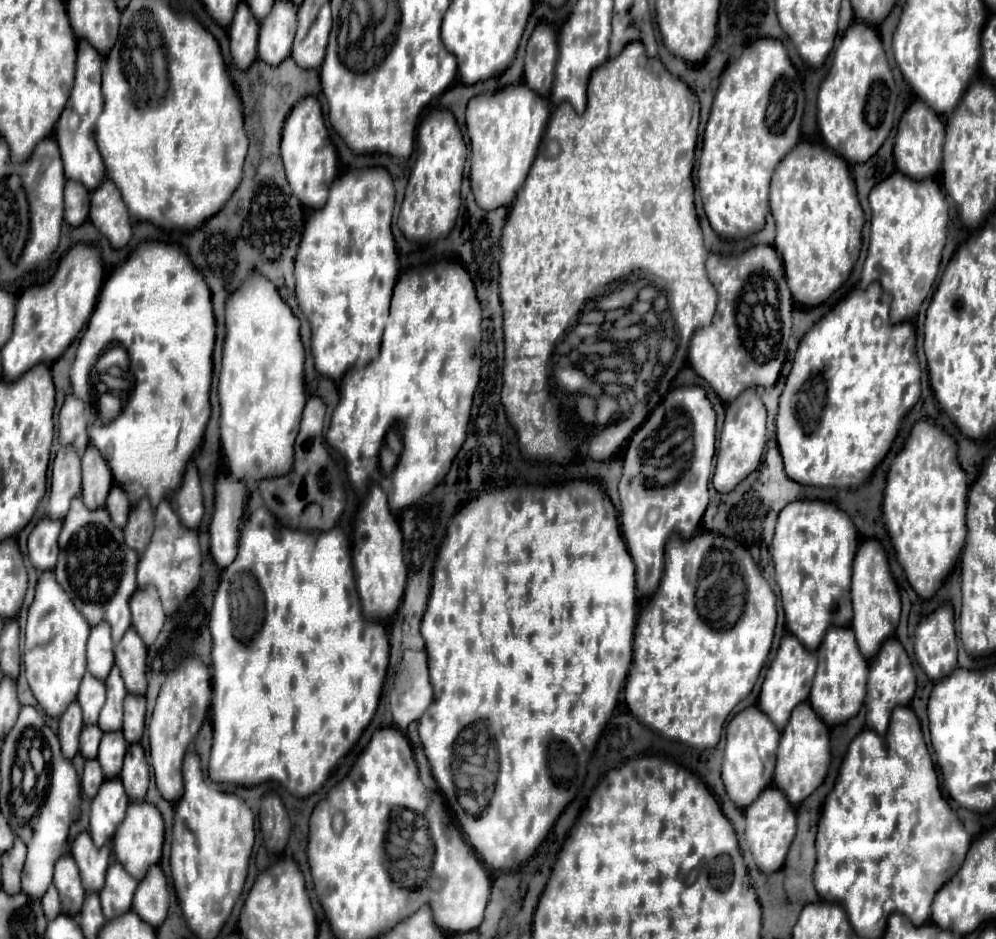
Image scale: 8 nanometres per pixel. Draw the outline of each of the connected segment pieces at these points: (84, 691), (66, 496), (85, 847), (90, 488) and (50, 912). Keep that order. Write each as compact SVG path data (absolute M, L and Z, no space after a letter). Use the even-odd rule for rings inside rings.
M86 672L78 692L78 704L82 706L86 726L98 722L98 714L104 706L104 700L106 700L106 686L98 678L94 678L90 672Z
M60 448L52 468L52 488L48 514L54 520L64 520L70 500L80 494L80 454L72 448Z
M82 832L72 844L72 856L80 868L82 886L86 894L98 894L104 888L110 846L96 848L88 832Z
M94 446L82 454L82 498L88 510L104 508L112 488L112 472Z
M52 884L52 886L48 888L48 892L44 894L44 898L42 898L42 908L44 908L44 914L46 914L48 920L52 920L52 918L56 918L56 916L60 914L60 896L58 896L58 890L56 890L54 884Z

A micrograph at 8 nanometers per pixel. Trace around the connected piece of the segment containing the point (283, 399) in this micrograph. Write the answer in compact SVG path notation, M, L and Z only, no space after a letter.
M252 274L232 298L228 298L226 310L226 340L222 350L222 372L218 384L220 396L220 440L222 454L226 462L226 470L246 486L246 500L254 496L258 482L264 478L284 476L294 466L294 440L298 434L302 410L306 404L304 394L304 348L300 342L300 322L288 310L278 290L268 282L268 278L260 278L260 274Z

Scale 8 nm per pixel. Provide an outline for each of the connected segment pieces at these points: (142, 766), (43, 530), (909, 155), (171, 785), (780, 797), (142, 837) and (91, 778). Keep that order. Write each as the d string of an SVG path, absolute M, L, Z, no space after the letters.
M132 744L128 748L128 754L124 758L124 766L120 772L120 782L124 784L124 790L130 802L144 802L148 782L150 782L150 770L140 744Z
M42 518L40 524L30 532L28 538L28 556L32 566L38 572L54 570L58 560L58 534L60 534L62 522L52 522L50 518Z
M920 100L912 102L912 106L902 114L898 124L898 134L894 142L896 168L902 174L908 174L912 180L934 178L940 172L942 146L944 146L944 120L936 112L932 116L932 108L924 106L924 102Z
M186 658L168 678L164 680L164 686L160 690L148 734L150 734L150 758L156 778L156 788L160 796L172 804L176 804L184 794L182 784L182 760L190 746L190 742L196 738L204 718L206 710L210 706L212 686L210 686L210 670L198 660L198 658Z
M774 786L764 790L764 794L760 794L760 798L752 806L748 806L748 810L746 810L746 844L748 844L748 850L752 852L756 866L760 868L760 872L772 874L784 866L784 860L786 860L794 834L796 834L796 810L784 798L784 794L780 794L780 790L776 790Z
M144 802L144 806L128 806L126 820L118 826L114 836L114 852L118 862L132 874L132 878L142 880L150 866L158 864L162 858L162 844L164 844L164 822L158 812L158 808L150 802Z
M88 760L82 776L82 790L86 798L94 798L98 794L100 784L104 782L104 776L100 774L100 764L96 760Z

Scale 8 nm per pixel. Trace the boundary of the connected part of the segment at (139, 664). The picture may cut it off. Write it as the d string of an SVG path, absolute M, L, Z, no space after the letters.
M126 630L124 638L114 646L114 656L128 694L146 696L146 646L136 630Z

